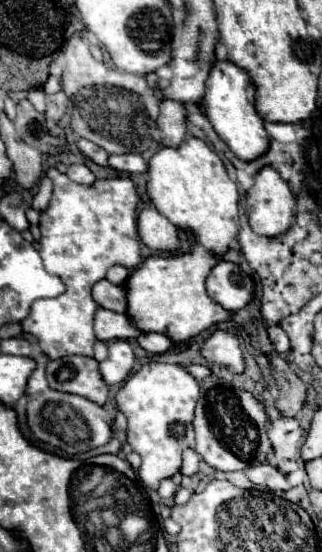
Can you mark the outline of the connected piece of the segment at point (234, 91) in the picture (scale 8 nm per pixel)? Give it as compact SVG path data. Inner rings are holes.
M214 61L214 67L206 81L206 97L202 107L214 131L220 135L220 139L226 141L226 145L238 159L254 161L268 151L270 139L266 135L262 117L254 109L254 85L244 69L236 67L230 61Z

